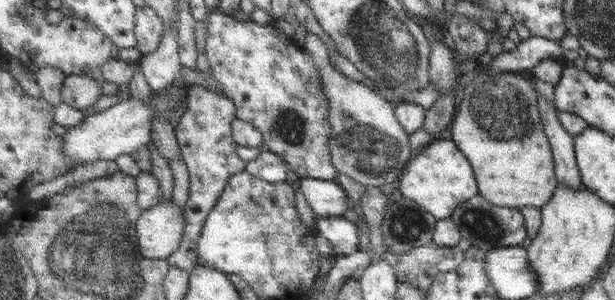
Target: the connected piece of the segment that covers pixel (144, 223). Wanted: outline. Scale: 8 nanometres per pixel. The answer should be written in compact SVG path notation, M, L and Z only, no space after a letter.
M169 200L142 212L137 231L140 250L145 258L168 259L181 245L186 217L181 208Z

